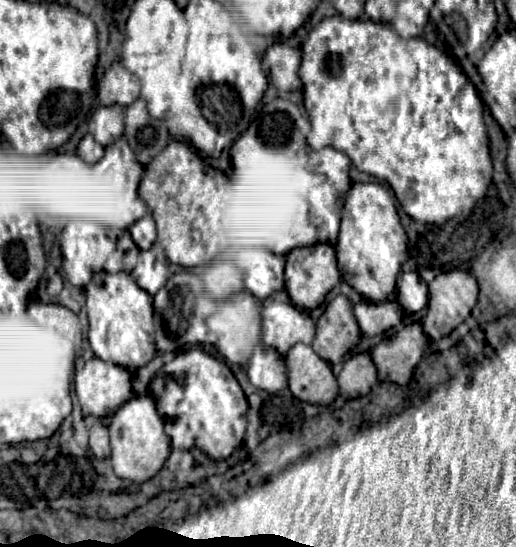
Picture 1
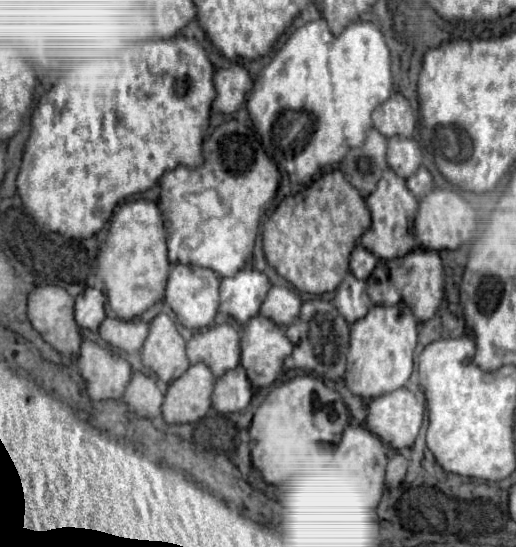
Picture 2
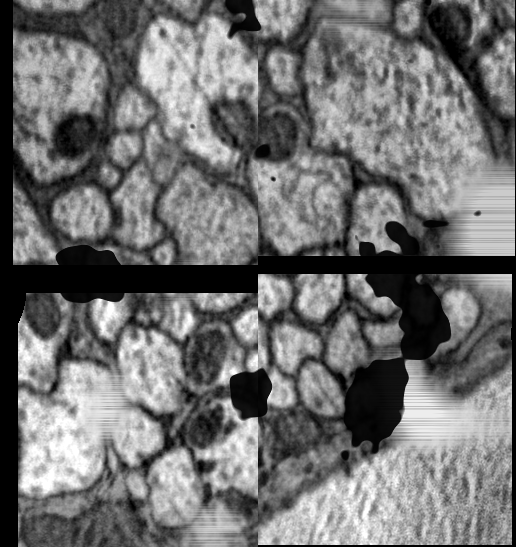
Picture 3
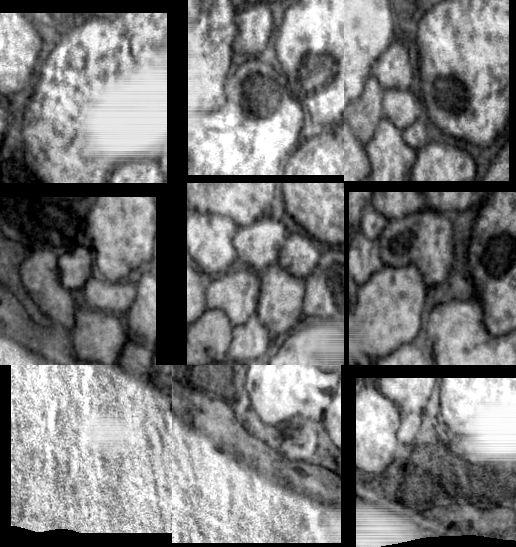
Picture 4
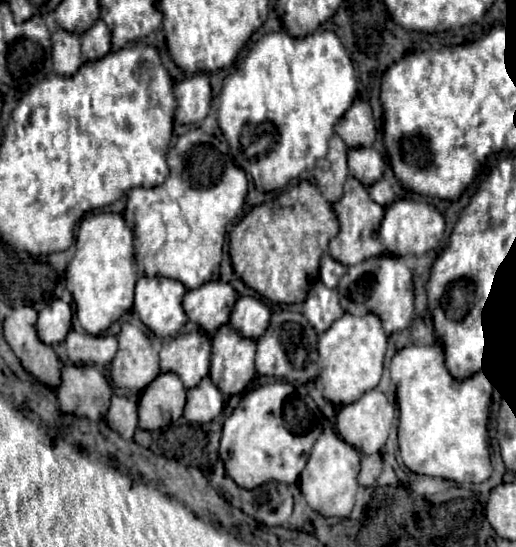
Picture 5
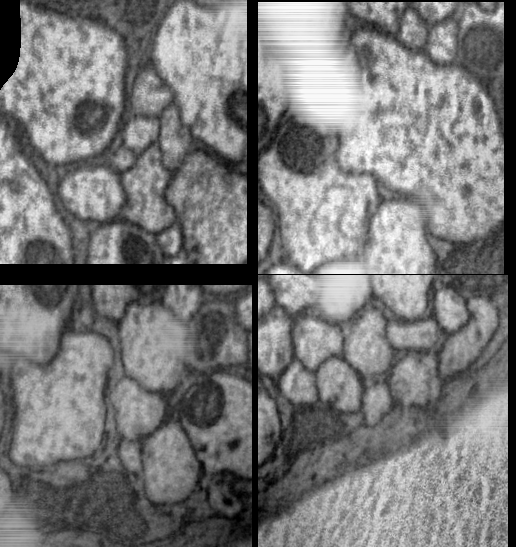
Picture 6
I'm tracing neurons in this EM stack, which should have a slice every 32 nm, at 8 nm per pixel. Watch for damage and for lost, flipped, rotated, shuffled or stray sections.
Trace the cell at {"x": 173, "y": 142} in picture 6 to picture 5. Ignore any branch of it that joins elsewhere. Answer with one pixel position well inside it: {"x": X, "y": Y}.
{"x": 331, "y": 172}

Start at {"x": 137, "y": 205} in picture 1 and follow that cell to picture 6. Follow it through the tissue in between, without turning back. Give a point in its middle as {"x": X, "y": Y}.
{"x": 144, "y": 184}

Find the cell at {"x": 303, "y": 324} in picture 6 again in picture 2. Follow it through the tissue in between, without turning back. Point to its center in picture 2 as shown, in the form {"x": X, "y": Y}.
{"x": 219, "y": 347}

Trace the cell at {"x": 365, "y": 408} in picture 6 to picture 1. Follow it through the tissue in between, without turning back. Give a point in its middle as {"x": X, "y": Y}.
{"x": 357, "y": 377}

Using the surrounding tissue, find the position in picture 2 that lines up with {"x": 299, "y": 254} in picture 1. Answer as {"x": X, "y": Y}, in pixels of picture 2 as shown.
{"x": 205, "y": 275}

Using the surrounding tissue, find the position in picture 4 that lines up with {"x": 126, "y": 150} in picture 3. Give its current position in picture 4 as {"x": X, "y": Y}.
{"x": 399, "y": 107}

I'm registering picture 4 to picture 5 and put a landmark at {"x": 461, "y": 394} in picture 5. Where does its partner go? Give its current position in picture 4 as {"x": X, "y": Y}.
{"x": 498, "y": 352}

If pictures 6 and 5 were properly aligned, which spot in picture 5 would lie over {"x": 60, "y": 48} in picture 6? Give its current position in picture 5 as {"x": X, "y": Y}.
{"x": 448, "y": 84}

